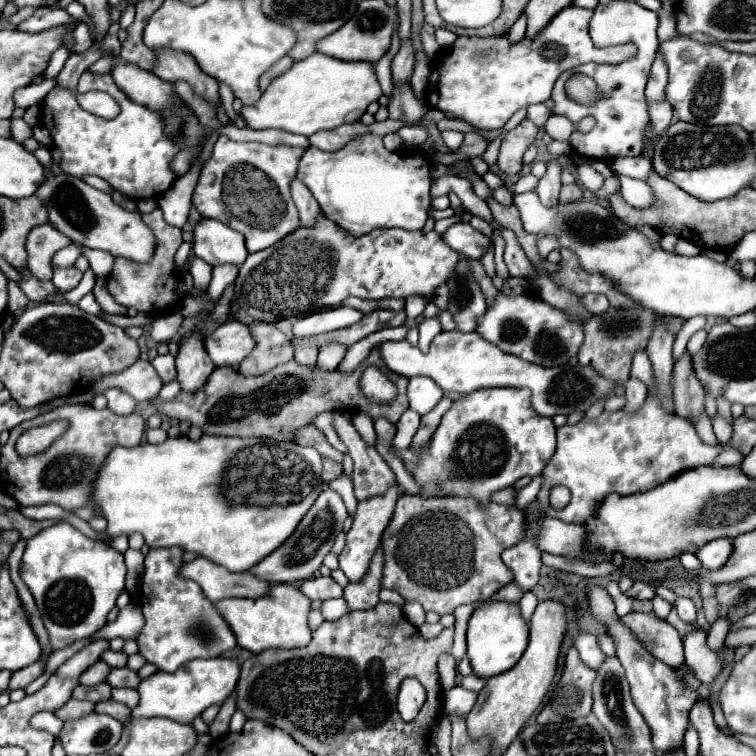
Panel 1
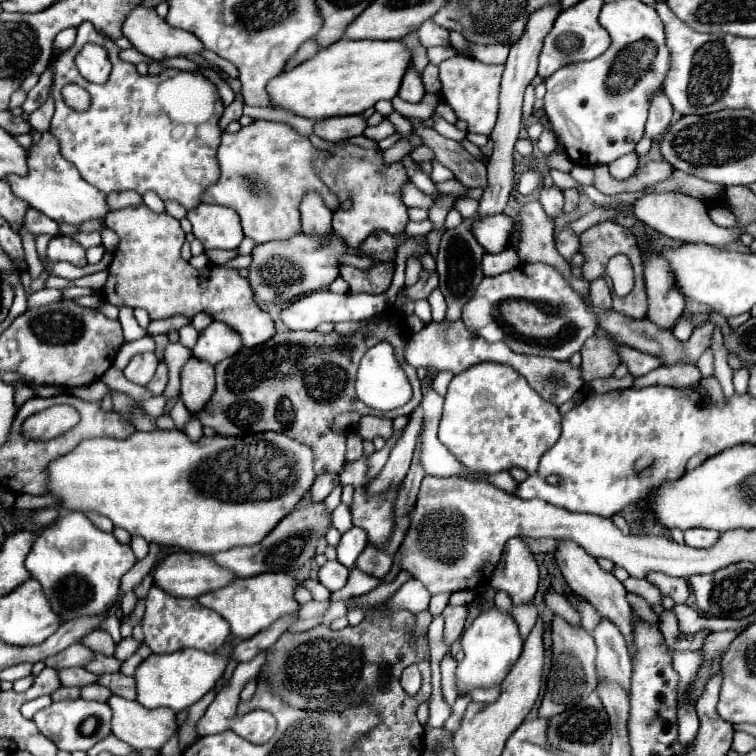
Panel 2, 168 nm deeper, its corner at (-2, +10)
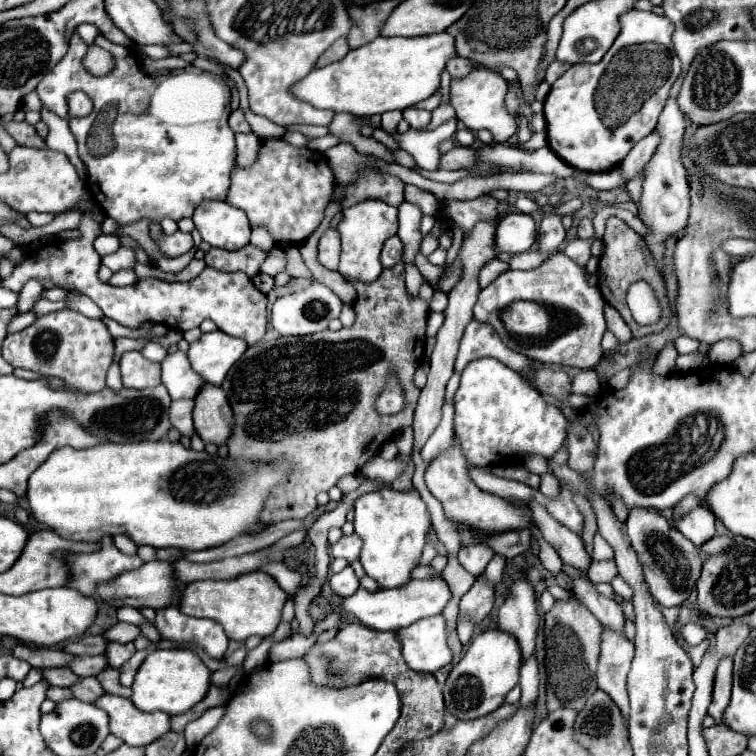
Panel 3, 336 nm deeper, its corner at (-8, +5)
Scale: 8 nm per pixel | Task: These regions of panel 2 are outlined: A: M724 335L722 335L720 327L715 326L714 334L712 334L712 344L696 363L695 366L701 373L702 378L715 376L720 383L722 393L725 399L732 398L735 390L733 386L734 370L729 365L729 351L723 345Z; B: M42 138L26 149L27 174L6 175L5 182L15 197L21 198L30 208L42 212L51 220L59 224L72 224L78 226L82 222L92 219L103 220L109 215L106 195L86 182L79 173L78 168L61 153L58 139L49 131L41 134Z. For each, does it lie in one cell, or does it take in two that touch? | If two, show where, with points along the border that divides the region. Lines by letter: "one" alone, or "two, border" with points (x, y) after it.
A: two, border (711, 348), (713, 362), (713, 375)
B: one

